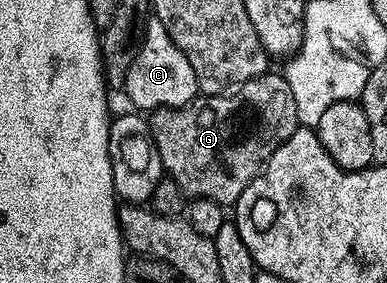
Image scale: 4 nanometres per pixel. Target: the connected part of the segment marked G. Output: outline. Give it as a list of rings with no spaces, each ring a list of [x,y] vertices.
[[[266,72],[260,74],[257,78],[252,78],[246,82],[242,82],[240,86],[230,89],[228,92],[220,94],[210,94],[208,96],[198,96],[185,106],[165,106],[162,110],[154,110],[148,115],[149,131],[153,137],[155,148],[159,152],[159,160],[161,161],[161,169],[171,180],[175,180],[175,184],[179,184],[179,188],[190,199],[206,198],[207,200],[215,200],[222,204],[236,203],[239,195],[244,192],[250,184],[256,180],[269,157],[279,149],[299,128],[297,121],[297,113],[295,112],[295,96],[291,96],[291,84],[287,84],[287,80],[280,73]]]

